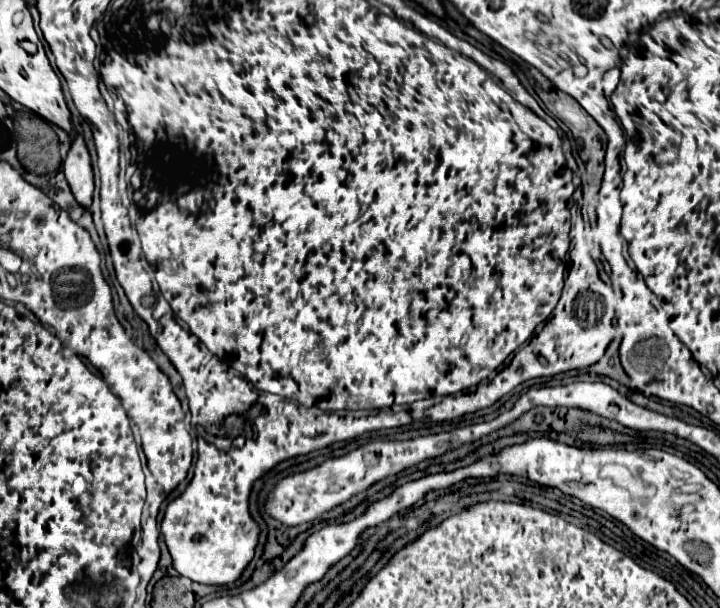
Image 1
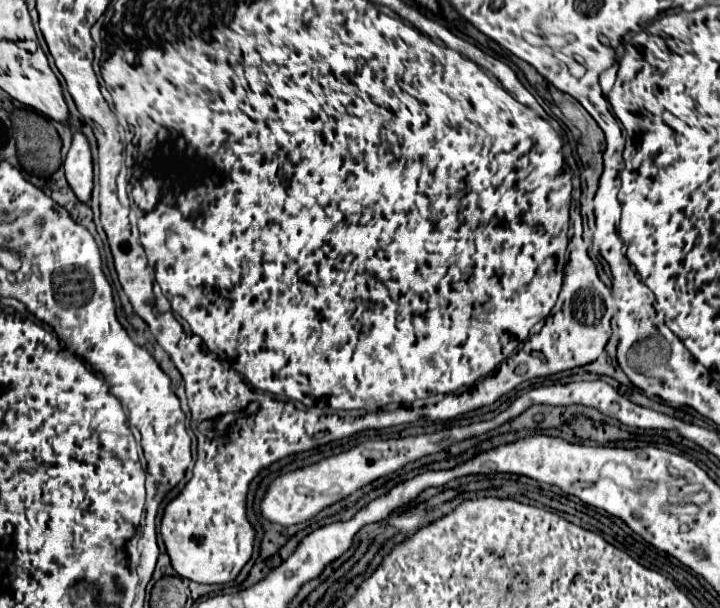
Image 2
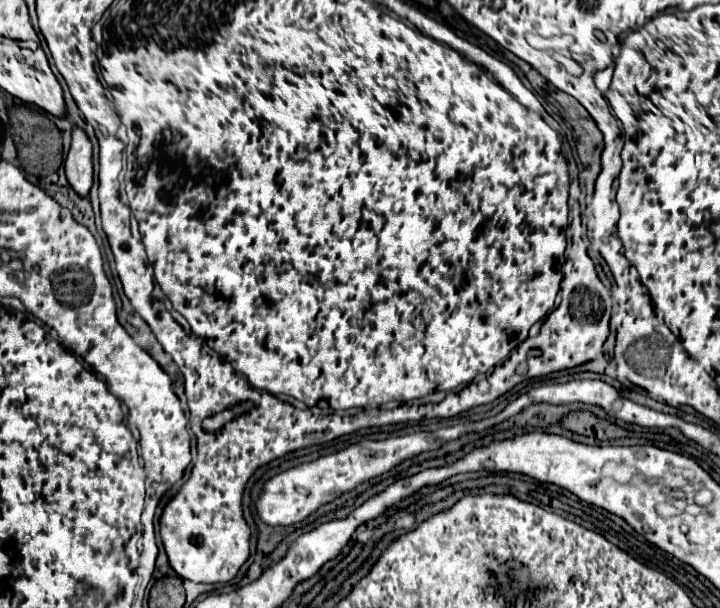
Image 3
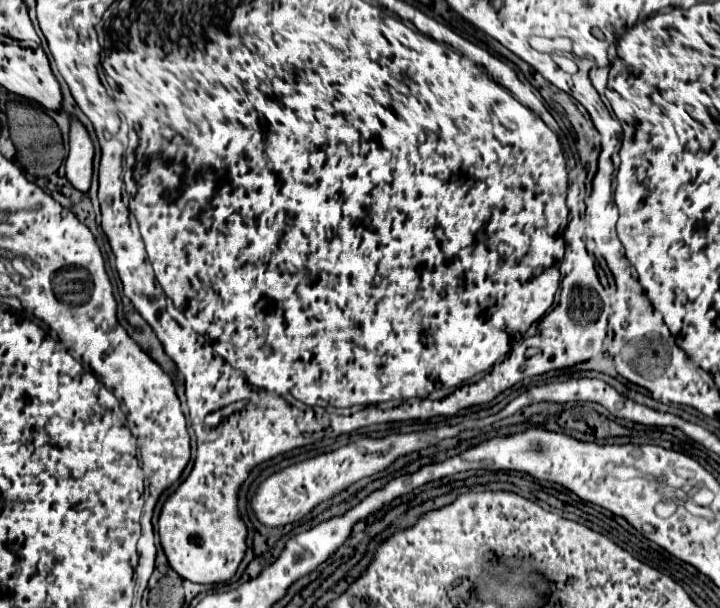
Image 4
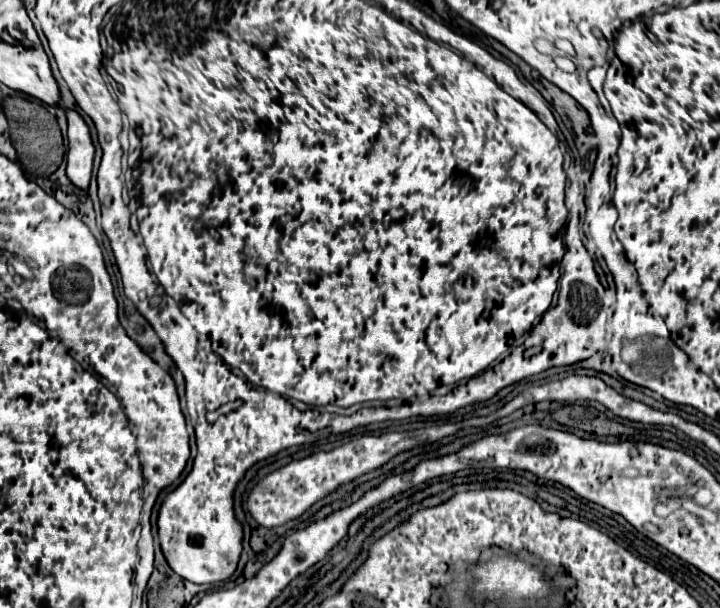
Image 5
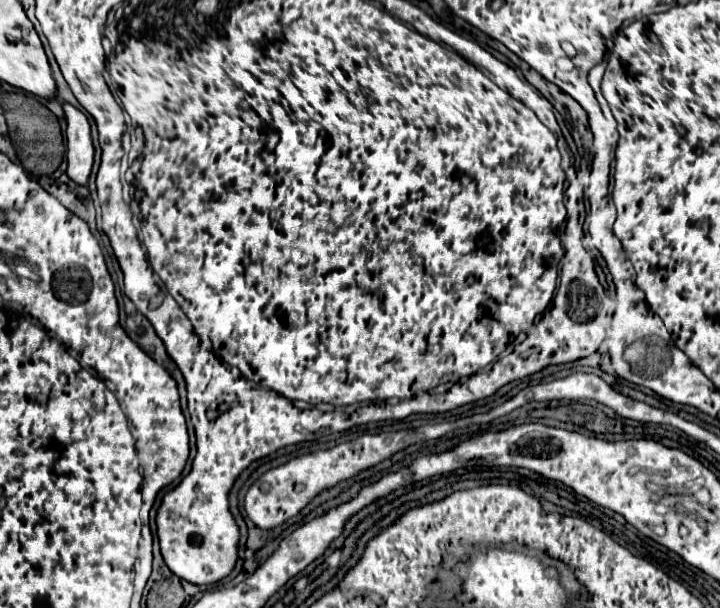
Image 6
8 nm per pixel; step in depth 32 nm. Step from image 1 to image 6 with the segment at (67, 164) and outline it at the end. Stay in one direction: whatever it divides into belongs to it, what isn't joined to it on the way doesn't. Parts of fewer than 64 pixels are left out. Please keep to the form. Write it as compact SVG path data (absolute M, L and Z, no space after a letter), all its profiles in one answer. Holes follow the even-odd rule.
M64 102L62 108L66 114L66 122L68 122L68 128L66 128L68 176L78 184L86 184L90 170L92 170L92 158L94 158L90 122L88 122L86 114L82 110L78 110L76 106Z

